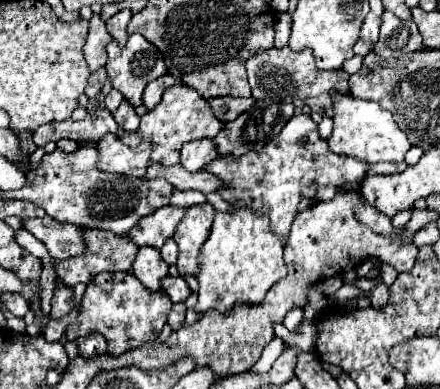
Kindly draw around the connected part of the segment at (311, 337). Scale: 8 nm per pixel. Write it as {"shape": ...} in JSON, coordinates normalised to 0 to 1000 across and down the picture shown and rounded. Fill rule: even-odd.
{"shape":[[[693,823],[689,833],[693,833],[689,843],[680,838],[675,848],[657,853],[643,833],[625,830],[620,835],[620,853],[625,853],[625,864],[639,869],[643,879],[670,884],[670,889],[680,889],[684,900],[707,905],[707,900],[716,895],[716,874],[720,874],[720,838],[716,838],[716,828],[707,828],[707,823]]]}

